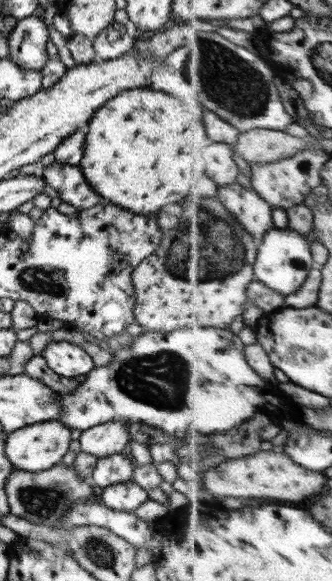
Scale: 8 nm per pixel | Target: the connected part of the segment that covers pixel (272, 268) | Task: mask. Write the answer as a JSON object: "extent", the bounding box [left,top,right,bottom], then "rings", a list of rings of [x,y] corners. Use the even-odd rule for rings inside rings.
{"extent":[255,228,316,296],"rings":[[[274,228],[261,241],[261,248],[255,269],[257,279],[266,283],[271,288],[280,290],[284,295],[289,296],[296,293],[309,279],[309,275],[316,263],[312,255],[312,245],[306,234],[294,231],[292,228]]]}

